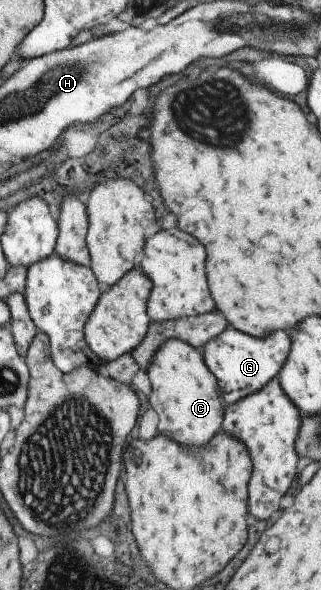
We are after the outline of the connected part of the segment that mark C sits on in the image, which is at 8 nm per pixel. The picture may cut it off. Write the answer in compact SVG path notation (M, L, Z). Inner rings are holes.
M177 338L165 340L148 361L146 374L150 382L149 405L158 416L158 432L182 446L202 446L221 428L225 400L214 375L203 361L201 350Z

